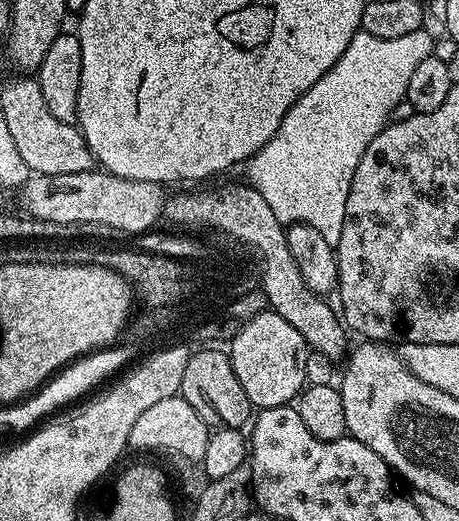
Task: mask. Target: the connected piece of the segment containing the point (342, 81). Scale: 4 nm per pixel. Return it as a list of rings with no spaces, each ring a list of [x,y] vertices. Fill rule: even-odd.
[[[426,28],[413,31],[410,35],[401,35],[397,39],[377,39],[377,35],[369,35],[362,31],[353,35],[353,43],[349,43],[349,47],[345,47],[345,55],[341,55],[341,59],[337,59],[337,63],[333,67],[329,67],[329,71],[325,71],[325,75],[321,75],[321,79],[317,79],[317,83],[313,83],[313,87],[309,87],[309,91],[305,91],[301,95],[301,99],[297,99],[297,103],[293,103],[293,107],[285,115],[285,119],[281,123],[281,127],[277,127],[277,131],[273,135],[273,139],[269,139],[269,143],[265,143],[265,147],[261,147],[250,161],[246,162],[245,169],[251,178],[250,184],[259,192],[261,199],[265,199],[265,203],[269,203],[273,215],[277,215],[277,219],[284,227],[289,225],[308,225],[309,227],[317,227],[317,231],[321,231],[321,235],[325,235],[325,243],[338,246],[341,239],[341,227],[345,223],[345,205],[349,199],[349,191],[353,183],[353,171],[357,171],[359,157],[365,155],[365,149],[369,147],[369,143],[373,143],[373,139],[389,124],[391,112],[400,104],[404,104],[407,96],[407,88],[409,87],[409,79],[413,79],[413,71],[417,71],[417,63],[421,63],[426,57],[432,56],[434,51],[436,38],[427,34]]]

